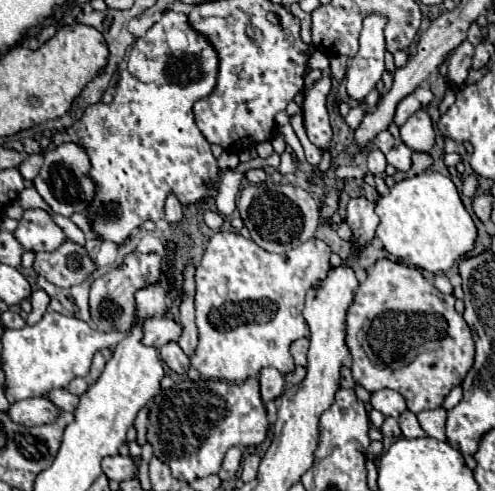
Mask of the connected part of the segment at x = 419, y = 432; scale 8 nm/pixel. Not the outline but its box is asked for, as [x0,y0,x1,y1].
[399,411,425,437]

